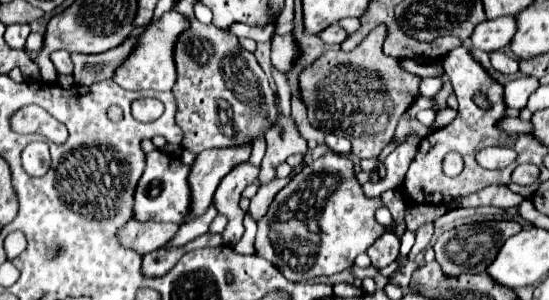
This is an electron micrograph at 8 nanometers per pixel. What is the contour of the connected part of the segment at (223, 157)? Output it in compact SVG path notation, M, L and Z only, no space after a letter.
M250 146L206 150L196 156L188 174L190 214L186 222L202 216L208 210L212 196L224 174L228 174L234 166L246 162L248 158L250 158Z

